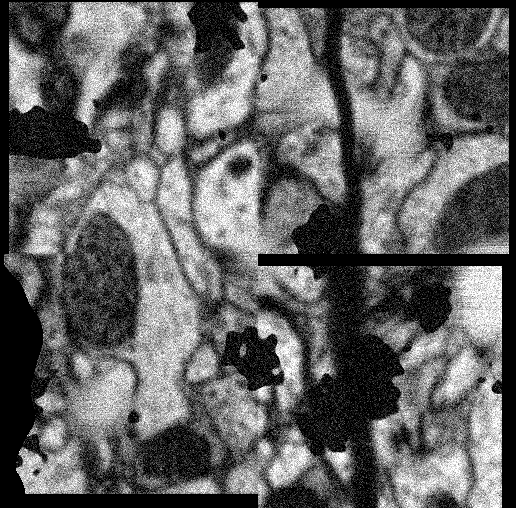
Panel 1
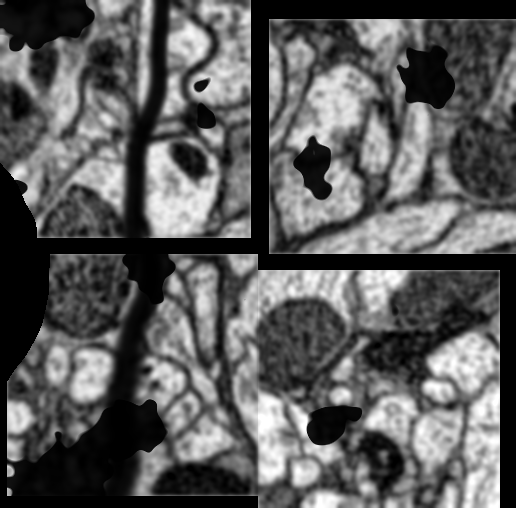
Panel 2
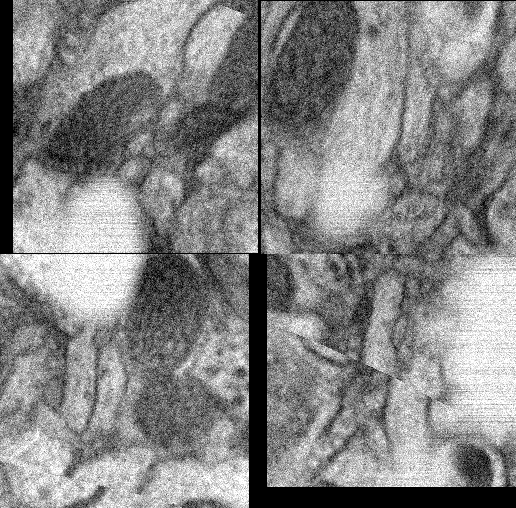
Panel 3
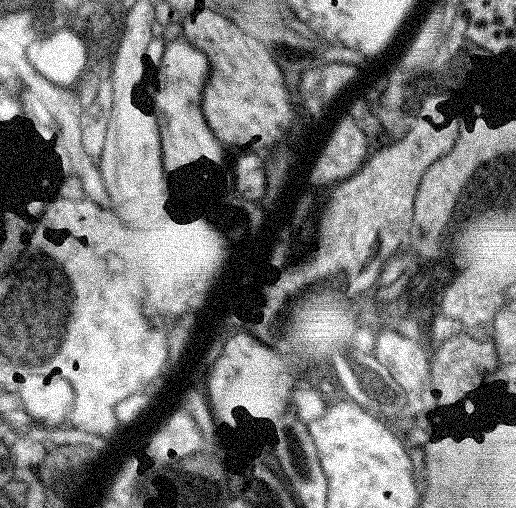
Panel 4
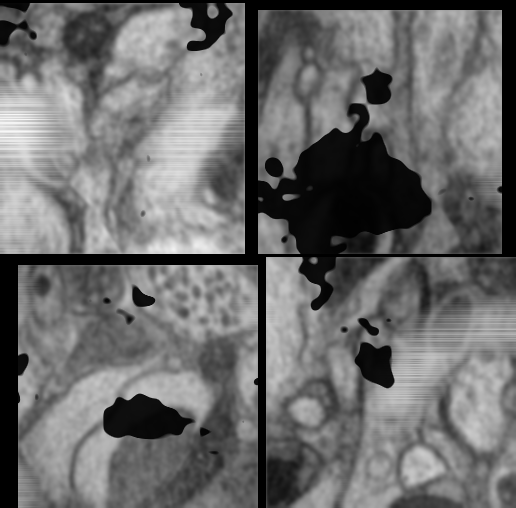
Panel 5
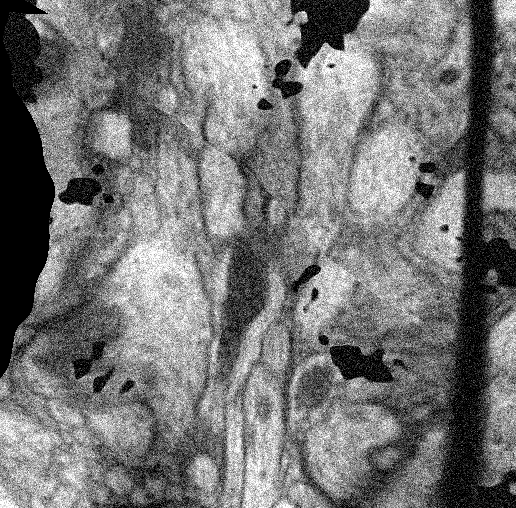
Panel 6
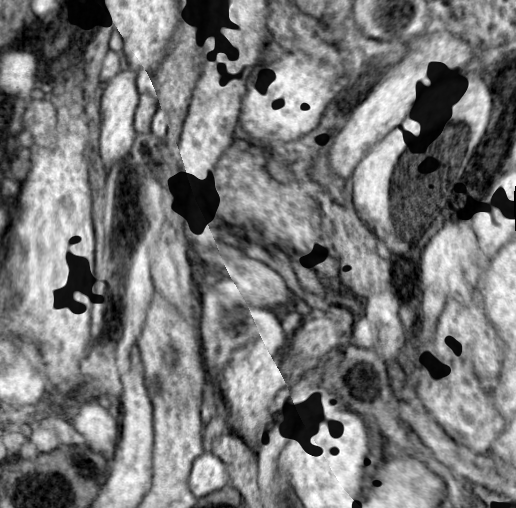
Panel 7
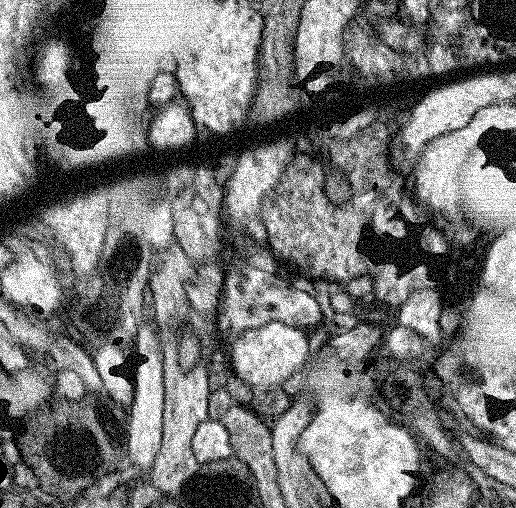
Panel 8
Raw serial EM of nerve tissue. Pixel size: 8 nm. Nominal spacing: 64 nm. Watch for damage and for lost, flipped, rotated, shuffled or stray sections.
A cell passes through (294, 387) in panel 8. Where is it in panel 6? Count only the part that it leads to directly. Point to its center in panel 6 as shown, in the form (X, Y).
(389, 455)

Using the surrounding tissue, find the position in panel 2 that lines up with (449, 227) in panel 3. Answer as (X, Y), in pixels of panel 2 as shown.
(194, 398)

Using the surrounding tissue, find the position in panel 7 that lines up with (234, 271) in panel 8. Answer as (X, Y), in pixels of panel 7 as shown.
(210, 290)

